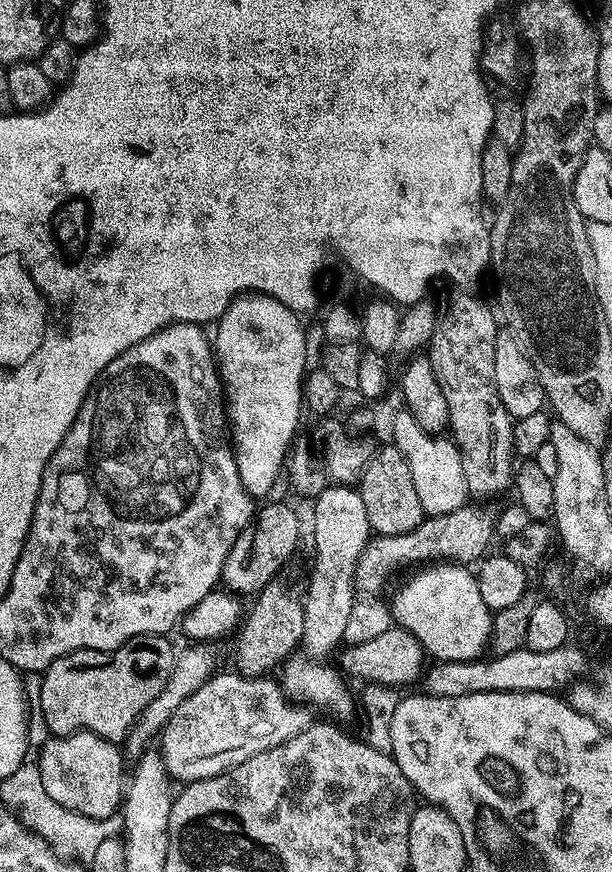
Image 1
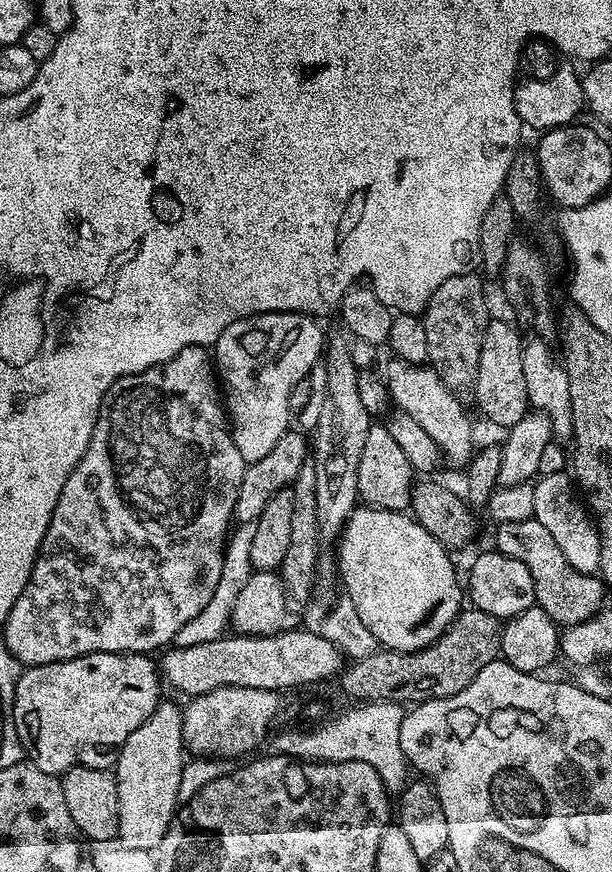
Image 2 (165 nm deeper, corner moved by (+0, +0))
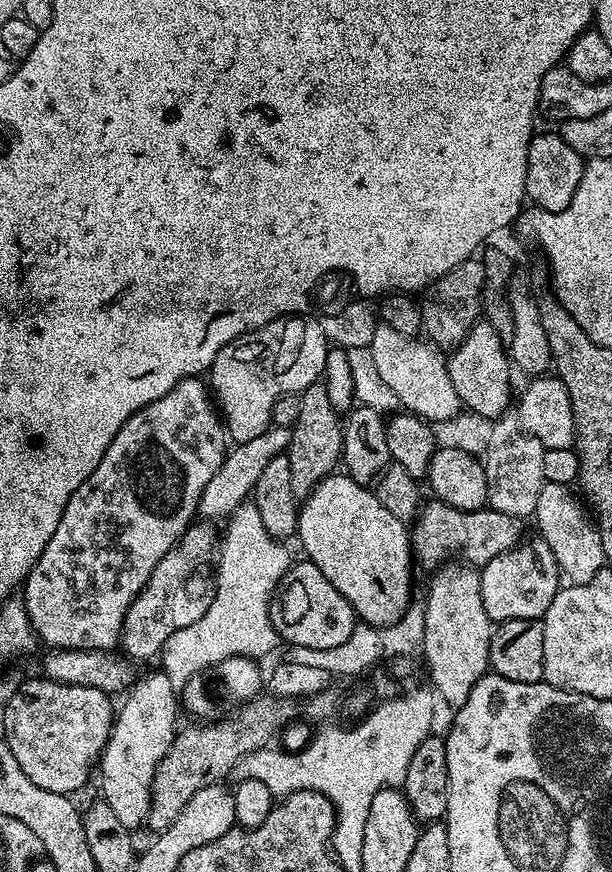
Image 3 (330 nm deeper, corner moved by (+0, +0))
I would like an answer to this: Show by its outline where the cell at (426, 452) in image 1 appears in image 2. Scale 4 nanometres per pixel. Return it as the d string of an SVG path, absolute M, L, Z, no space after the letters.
M395 358L389 361L386 383L391 403L399 411L410 414L410 418L414 418L414 422L418 422L418 426L422 426L422 430L426 430L426 434L434 438L445 461L449 460L450 463L460 466L467 465L474 455L472 420L468 417L463 402L456 397L459 395L453 389L447 388L431 366L411 364Z

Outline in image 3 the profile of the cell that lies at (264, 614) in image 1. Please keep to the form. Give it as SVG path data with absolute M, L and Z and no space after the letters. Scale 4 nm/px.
M323 383L305 388L298 399L298 418L290 429L292 437L286 455L290 462L290 486L297 498L303 498L309 496L317 482L337 471L344 450L344 433L341 413L331 404Z

